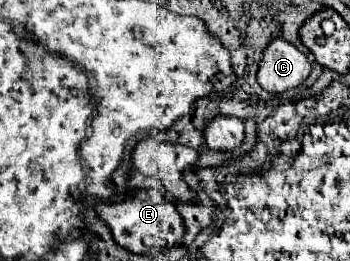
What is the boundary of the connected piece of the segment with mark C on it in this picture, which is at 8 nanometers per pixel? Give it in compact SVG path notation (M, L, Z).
M271 40L263 52L257 70L257 82L267 92L285 92L299 86L311 72L311 64L303 52L289 42Z

